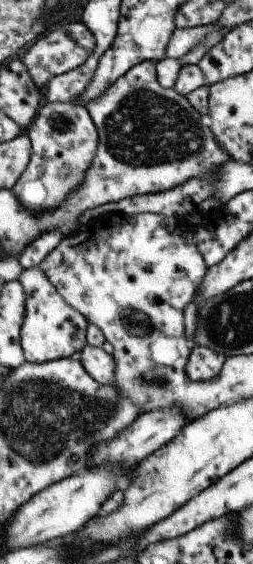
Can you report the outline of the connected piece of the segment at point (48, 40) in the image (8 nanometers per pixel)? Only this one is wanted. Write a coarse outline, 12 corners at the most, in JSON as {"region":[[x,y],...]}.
{"region":[[81,21],[57,25],[18,55],[35,88],[82,65],[95,46]]}

